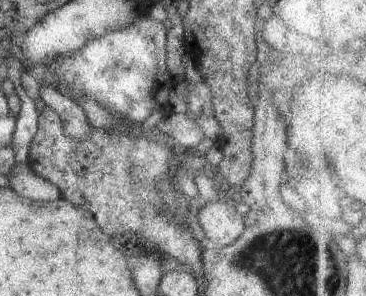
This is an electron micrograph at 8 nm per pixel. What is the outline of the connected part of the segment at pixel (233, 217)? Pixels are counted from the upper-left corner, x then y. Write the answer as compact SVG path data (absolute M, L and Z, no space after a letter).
M223 199L201 204L198 222L216 247L232 244L245 229L245 217Z

